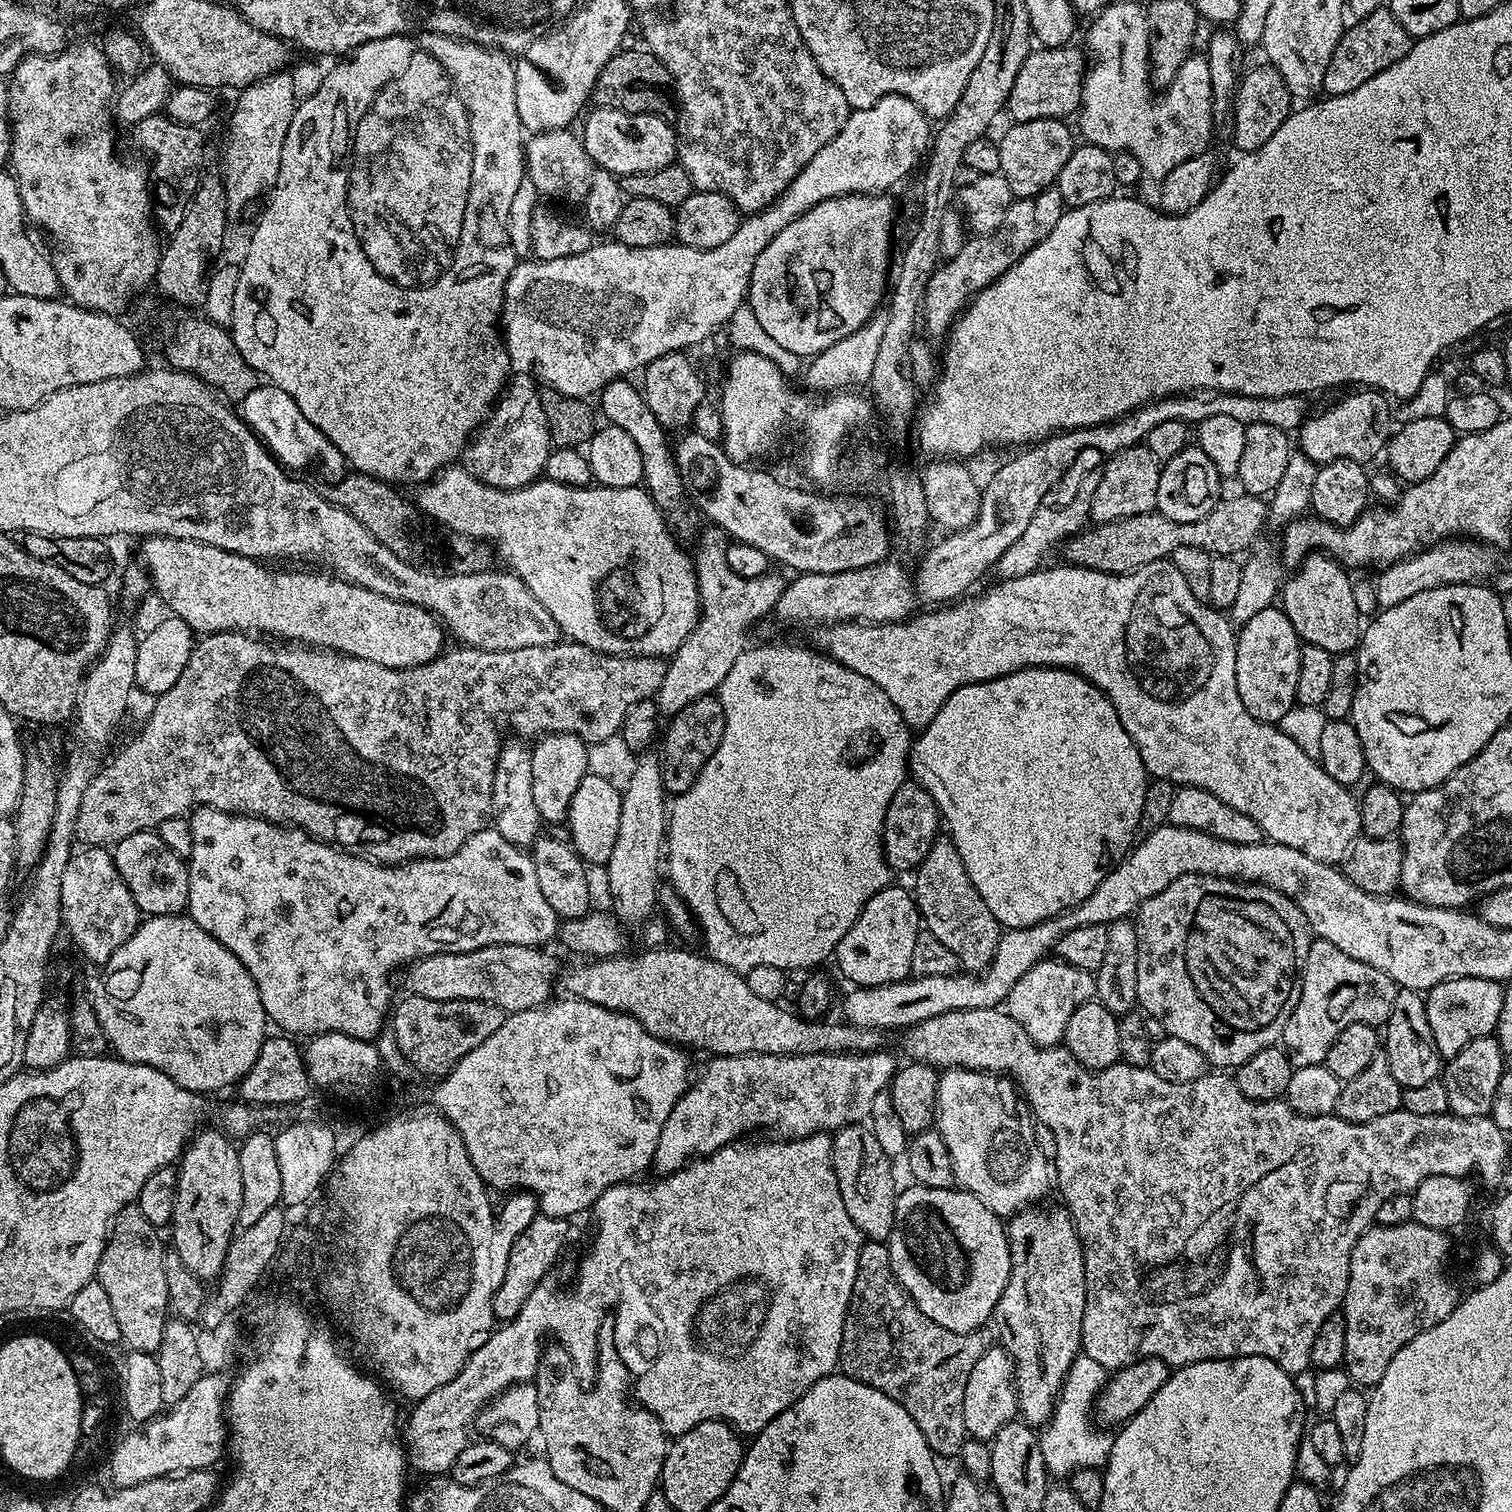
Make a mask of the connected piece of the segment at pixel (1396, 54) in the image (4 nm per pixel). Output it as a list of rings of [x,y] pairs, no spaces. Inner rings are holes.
[[[1379,8],[1374,10],[1374,14],[1366,14],[1366,18],[1349,23],[1330,58],[1330,66],[1326,66],[1323,95],[1337,96],[1358,90],[1358,86],[1362,86],[1362,82],[1370,82],[1374,74],[1406,58],[1413,43],[1413,36],[1399,24],[1398,18],[1394,18],[1388,8]]]

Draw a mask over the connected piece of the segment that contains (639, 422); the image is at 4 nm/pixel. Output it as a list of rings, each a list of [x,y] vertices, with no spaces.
[[[617,377],[599,393],[598,400],[600,400],[602,412],[607,419],[605,421],[628,433],[634,444],[638,446],[643,487],[647,488],[652,501],[664,513],[667,523],[677,533],[692,532],[696,528],[698,512],[690,503],[684,479],[678,470],[675,451],[671,441],[668,442],[667,429],[664,429],[651,413],[650,406],[647,406],[639,387],[637,385],[635,387],[630,381],[632,380],[628,378]]]

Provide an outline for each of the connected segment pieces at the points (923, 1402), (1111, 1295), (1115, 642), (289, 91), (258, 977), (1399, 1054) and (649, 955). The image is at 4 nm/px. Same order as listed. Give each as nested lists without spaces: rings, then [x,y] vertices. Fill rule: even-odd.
[[[865,1239],[858,1254],[858,1274],[854,1274],[854,1290],[848,1303],[846,1322],[842,1330],[839,1371],[853,1380],[869,1384],[874,1390],[886,1394],[898,1402],[914,1418],[918,1430],[926,1438],[930,1450],[940,1458],[943,1456],[959,1457],[964,1441],[968,1436],[966,1418],[962,1418],[962,1402],[966,1398],[966,1378],[974,1370],[978,1358],[990,1346],[990,1340],[983,1331],[955,1332],[930,1322],[922,1310],[912,1301],[908,1291],[896,1281],[892,1264],[888,1260],[888,1245],[879,1240]]]
[[[994,1007],[994,1008],[979,1008],[979,1009],[978,1009],[978,1010],[962,1010],[962,1011],[961,1011],[961,1012],[947,1012],[947,1013],[946,1013],[946,1014],[938,1014],[938,1015],[937,1015],[937,1016],[935,1016],[935,1017],[934,1017],[934,1018],[926,1018],[926,1019],[925,1019],[925,1020],[923,1020],[923,1021],[922,1021],[922,1022],[918,1022],[918,1023],[917,1023],[917,1024],[915,1024],[915,1025],[914,1025],[914,1027],[912,1027],[912,1028],[906,1028],[906,1029],[903,1029],[903,1032],[902,1032],[902,1036],[904,1036],[904,1052],[905,1052],[905,1054],[906,1054],[906,1055],[908,1055],[908,1057],[907,1057],[907,1059],[908,1059],[908,1060],[909,1060],[909,1061],[912,1061],[912,1062],[915,1062],[915,1063],[917,1063],[917,1064],[928,1064],[928,1065],[929,1065],[929,1066],[931,1066],[931,1067],[932,1067],[932,1068],[935,1068],[935,1069],[937,1069],[937,1070],[947,1070],[947,1069],[949,1069],[949,1068],[951,1068],[951,1067],[954,1067],[954,1068],[974,1068],[974,1069],[977,1069],[977,1070],[979,1070],[979,1071],[982,1071],[982,1072],[991,1072],[991,1073],[993,1073],[993,1074],[1003,1074],[1003,1075],[1005,1075],[1005,1076],[1007,1076],[1007,1077],[1008,1077],[1008,1079],[1009,1079],[1009,1080],[1011,1080],[1011,1081],[1012,1081],[1012,1083],[1013,1083],[1013,1084],[1015,1084],[1015,1085],[1016,1085],[1016,1087],[1017,1087],[1017,1089],[1018,1089],[1018,1091],[1019,1091],[1019,1093],[1020,1093],[1020,1095],[1021,1095],[1021,1097],[1022,1097],[1022,1099],[1023,1099],[1023,1101],[1024,1101],[1024,1103],[1025,1103],[1025,1104],[1027,1104],[1027,1105],[1028,1105],[1028,1107],[1029,1107],[1029,1109],[1030,1109],[1030,1111],[1031,1111],[1031,1113],[1032,1113],[1032,1115],[1033,1115],[1033,1117],[1034,1117],[1034,1120],[1035,1120],[1035,1123],[1036,1123],[1036,1124],[1045,1124],[1045,1125],[1046,1125],[1046,1127],[1047,1127],[1047,1128],[1048,1128],[1048,1129],[1049,1129],[1049,1130],[1050,1130],[1050,1134],[1054,1134],[1054,1146],[1055,1146],[1055,1147],[1056,1147],[1056,1154],[1055,1154],[1055,1157],[1054,1157],[1054,1184],[1055,1184],[1055,1187],[1056,1187],[1056,1184],[1057,1184],[1057,1186],[1058,1186],[1058,1187],[1060,1187],[1060,1196],[1061,1196],[1061,1198],[1062,1198],[1062,1199],[1064,1199],[1064,1202],[1062,1202],[1062,1204],[1063,1204],[1063,1207],[1064,1207],[1064,1208],[1065,1208],[1065,1209],[1067,1209],[1067,1211],[1068,1211],[1068,1213],[1069,1213],[1069,1215],[1070,1215],[1070,1216],[1071,1216],[1071,1218],[1072,1218],[1072,1222],[1073,1222],[1073,1226],[1074,1226],[1074,1227],[1075,1227],[1075,1228],[1076,1228],[1076,1232],[1077,1232],[1077,1236],[1078,1236],[1078,1238],[1079,1238],[1079,1239],[1080,1239],[1080,1240],[1081,1240],[1081,1246],[1082,1246],[1082,1258],[1084,1258],[1084,1259],[1085,1259],[1085,1284],[1086,1284],[1086,1302],[1085,1302],[1085,1313],[1084,1313],[1084,1315],[1083,1315],[1083,1317],[1082,1317],[1082,1330],[1081,1330],[1081,1349],[1082,1349],[1082,1352],[1083,1352],[1083,1355],[1085,1355],[1085,1356],[1088,1356],[1088,1357],[1089,1357],[1089,1358],[1091,1358],[1091,1359],[1092,1359],[1092,1360],[1093,1360],[1093,1361],[1094,1361],[1094,1362],[1098,1362],[1098,1366],[1102,1366],[1102,1367],[1103,1367],[1103,1368],[1105,1368],[1105,1369],[1106,1369],[1106,1370],[1115,1370],[1115,1369],[1117,1369],[1117,1368],[1125,1368],[1125,1367],[1126,1367],[1126,1366],[1130,1366],[1130,1365],[1131,1365],[1131,1364],[1133,1364],[1133,1363],[1134,1363],[1134,1362],[1138,1362],[1138,1361],[1139,1361],[1139,1360],[1150,1360],[1150,1359],[1154,1359],[1154,1360],[1161,1360],[1161,1361],[1162,1361],[1162,1362],[1163,1362],[1163,1364],[1167,1364],[1167,1365],[1169,1365],[1169,1366],[1171,1366],[1171,1367],[1172,1367],[1172,1368],[1173,1368],[1173,1369],[1177,1369],[1177,1368],[1185,1368],[1185,1366],[1187,1366],[1187,1365],[1188,1365],[1188,1364],[1193,1364],[1193,1363],[1194,1363],[1194,1362],[1202,1362],[1202,1361],[1203,1361],[1203,1360],[1232,1360],[1232,1359],[1234,1359],[1234,1358],[1235,1358],[1235,1357],[1236,1357],[1236,1356],[1261,1356],[1261,1357],[1262,1357],[1262,1358],[1270,1358],[1270,1359],[1271,1359],[1271,1360],[1272,1360],[1272,1361],[1273,1361],[1273,1362],[1275,1362],[1275,1364],[1277,1364],[1277,1365],[1278,1365],[1278,1366],[1282,1366],[1282,1370],[1286,1370],[1286,1371],[1287,1371],[1287,1372],[1291,1372],[1291,1373],[1293,1373],[1293,1374],[1299,1374],[1299,1372],[1304,1372],[1304,1371],[1306,1371],[1306,1370],[1307,1370],[1307,1371],[1309,1371],[1309,1368],[1310,1368],[1310,1346],[1314,1346],[1314,1334],[1318,1334],[1318,1330],[1319,1330],[1319,1328],[1320,1328],[1320,1327],[1322,1327],[1322,1322],[1326,1322],[1326,1318],[1330,1318],[1330,1314],[1334,1314],[1334,1313],[1335,1313],[1335,1312],[1337,1312],[1337,1310],[1338,1310],[1338,1309],[1339,1309],[1339,1308],[1340,1308],[1340,1307],[1341,1307],[1341,1304],[1342,1304],[1342,1301],[1343,1301],[1343,1299],[1344,1299],[1344,1295],[1345,1295],[1345,1294],[1346,1294],[1346,1286],[1347,1286],[1347,1285],[1348,1285],[1348,1279],[1349,1279],[1349,1278],[1350,1278],[1350,1254],[1351,1254],[1351,1253],[1352,1253],[1352,1251],[1353,1251],[1353,1250],[1354,1250],[1354,1246],[1355,1246],[1355,1245],[1356,1245],[1356,1243],[1357,1243],[1357,1242],[1358,1242],[1358,1238],[1362,1238],[1362,1234],[1363,1234],[1363,1233],[1364,1233],[1364,1231],[1365,1231],[1365,1230],[1366,1230],[1366,1229],[1367,1229],[1367,1228],[1371,1228],[1371,1227],[1373,1227],[1373,1224],[1374,1224],[1374,1221],[1375,1221],[1375,1218],[1376,1218],[1376,1215],[1377,1215],[1377,1214],[1378,1214],[1378,1206],[1382,1206],[1382,1202],[1386,1202],[1386,1198],[1390,1198],[1390,1197],[1391,1197],[1391,1196],[1394,1196],[1394,1195],[1397,1195],[1397,1194],[1408,1194],[1408,1193],[1411,1193],[1411,1191],[1412,1191],[1412,1189],[1414,1189],[1414,1188],[1417,1188],[1417,1186],[1419,1186],[1419,1184],[1421,1184],[1421,1182],[1422,1182],[1422,1181],[1423,1181],[1423,1180],[1425,1180],[1425,1179],[1426,1179],[1426,1177],[1427,1177],[1427,1176],[1433,1176],[1433,1175],[1434,1175],[1434,1174],[1450,1174],[1450,1175],[1451,1175],[1451,1176],[1462,1176],[1462,1177],[1465,1177],[1465,1178],[1468,1178],[1468,1177],[1471,1177],[1471,1176],[1472,1176],[1472,1175],[1473,1175],[1473,1174],[1472,1174],[1472,1173],[1471,1173],[1471,1172],[1480,1172],[1480,1180],[1481,1180],[1481,1182],[1482,1182],[1482,1183],[1484,1183],[1484,1184],[1485,1184],[1485,1186],[1486,1186],[1486,1187],[1488,1187],[1488,1188],[1492,1188],[1492,1187],[1494,1187],[1494,1186],[1495,1186],[1495,1184],[1500,1184],[1500,1183],[1502,1183],[1502,1182],[1503,1182],[1503,1180],[1504,1180],[1504,1171],[1506,1171],[1506,1170],[1507,1170],[1507,1168],[1508,1168],[1508,1140],[1509,1140],[1509,1137],[1508,1137],[1508,1136],[1507,1136],[1507,1135],[1506,1135],[1506,1134],[1505,1134],[1505,1132],[1503,1132],[1503,1131],[1502,1131],[1502,1130],[1498,1130],[1498,1126],[1494,1126],[1494,1122],[1493,1122],[1493,1121],[1492,1121],[1492,1120],[1491,1120],[1491,1118],[1489,1118],[1489,1117],[1488,1117],[1488,1116],[1475,1116],[1475,1117],[1474,1117],[1474,1118],[1462,1118],[1462,1117],[1461,1117],[1461,1116],[1454,1116],[1454,1115],[1451,1115],[1451,1114],[1445,1114],[1445,1115],[1443,1115],[1443,1116],[1431,1116],[1431,1115],[1430,1115],[1430,1114],[1410,1114],[1410,1113],[1409,1113],[1409,1112],[1406,1112],[1406,1111],[1403,1111],[1403,1110],[1401,1110],[1401,1111],[1398,1111],[1398,1112],[1391,1112],[1391,1113],[1390,1113],[1390,1114],[1382,1114],[1382,1118],[1374,1118],[1374,1122],[1362,1122],[1362,1123],[1361,1123],[1361,1124],[1348,1124],[1348,1123],[1347,1123],[1347,1122],[1346,1122],[1346,1121],[1344,1121],[1344,1120],[1341,1120],[1341,1119],[1340,1119],[1340,1117],[1339,1117],[1339,1116],[1337,1116],[1337,1115],[1335,1115],[1335,1114],[1333,1114],[1333,1115],[1331,1115],[1331,1116],[1303,1116],[1303,1115],[1302,1115],[1302,1114],[1298,1114],[1298,1113],[1297,1113],[1297,1112],[1296,1112],[1296,1111],[1295,1111],[1295,1110],[1294,1110],[1294,1109],[1292,1109],[1292,1108],[1291,1108],[1291,1107],[1290,1107],[1290,1106],[1289,1106],[1289,1104],[1288,1104],[1288,1103],[1286,1103],[1286,1102],[1285,1102],[1285,1101],[1284,1101],[1284,1100],[1283,1100],[1283,1099],[1279,1099],[1279,1100],[1251,1100],[1251,1099],[1250,1099],[1250,1098],[1246,1098],[1246,1094],[1242,1094],[1242,1090],[1238,1090],[1238,1086],[1237,1086],[1237,1085],[1236,1085],[1236,1081],[1235,1081],[1235,1079],[1233,1079],[1233,1077],[1232,1077],[1232,1076],[1231,1076],[1231,1075],[1228,1075],[1228,1074],[1205,1074],[1205,1075],[1204,1075],[1204,1076],[1203,1076],[1203,1077],[1202,1077],[1202,1078],[1198,1078],[1198,1079],[1197,1079],[1197,1080],[1195,1080],[1195,1081],[1194,1081],[1194,1082],[1182,1082],[1182,1083],[1181,1083],[1181,1084],[1179,1084],[1179,1083],[1178,1083],[1178,1082],[1166,1082],[1166,1078],[1158,1078],[1158,1074],[1154,1074],[1154,1073],[1153,1073],[1153,1072],[1152,1072],[1152,1070],[1151,1070],[1151,1067],[1146,1067],[1146,1068],[1135,1068],[1135,1067],[1134,1067],[1134,1066],[1130,1066],[1130,1065],[1129,1065],[1129,1064],[1126,1064],[1126,1063],[1123,1063],[1123,1062],[1117,1062],[1117,1063],[1114,1063],[1114,1064],[1112,1064],[1112,1065],[1111,1065],[1111,1066],[1110,1066],[1110,1067],[1109,1067],[1109,1068],[1104,1068],[1104,1069],[1103,1069],[1103,1070],[1102,1070],[1102,1071],[1101,1071],[1101,1072],[1093,1072],[1093,1071],[1092,1071],[1092,1069],[1090,1069],[1090,1068],[1087,1068],[1087,1067],[1086,1067],[1086,1066],[1082,1066],[1082,1062],[1078,1062],[1078,1058],[1074,1058],[1074,1054],[1070,1054],[1070,1050],[1069,1050],[1069,1049],[1068,1049],[1068,1048],[1066,1048],[1066,1047],[1063,1047],[1063,1046],[1057,1046],[1057,1047],[1054,1047],[1054,1048],[1043,1048],[1043,1047],[1042,1047],[1042,1046],[1038,1046],[1038,1045],[1037,1045],[1037,1044],[1035,1044],[1035,1043],[1034,1043],[1034,1041],[1033,1041],[1033,1040],[1032,1040],[1032,1039],[1031,1039],[1031,1038],[1030,1038],[1030,1034],[1026,1034],[1026,1030],[1022,1030],[1022,1026],[1018,1026],[1018,1022],[1014,1022],[1014,1018],[1013,1018],[1013,1017],[1012,1017],[1012,1016],[1009,1016],[1009,1015],[1008,1015],[1008,1013],[1007,1013],[1007,1011],[1004,1011],[1004,1010],[1001,1010],[1001,1009],[1000,1009],[1000,1008],[999,1008],[999,1007]],[[1314,1150],[1316,1150],[1316,1151],[1318,1151],[1318,1152],[1320,1152],[1320,1153],[1318,1153],[1318,1154],[1317,1154],[1317,1156],[1308,1156],[1308,1157],[1306,1157],[1306,1158],[1305,1158],[1305,1160],[1292,1160],[1292,1159],[1294,1159],[1294,1158],[1295,1158],[1295,1156],[1296,1156],[1296,1155],[1298,1155],[1298,1154],[1299,1154],[1299,1152],[1312,1152],[1312,1151],[1314,1151]],[[1239,1196],[1240,1196],[1240,1201],[1238,1201],[1238,1202],[1237,1202],[1237,1204],[1236,1204],[1236,1205],[1234,1205],[1234,1206],[1233,1206],[1233,1208],[1224,1208],[1224,1207],[1226,1207],[1226,1206],[1227,1206],[1227,1204],[1228,1204],[1228,1203],[1230,1203],[1230,1202],[1231,1202],[1231,1200],[1236,1200],[1236,1199],[1238,1199],[1238,1198],[1239,1198]],[[1256,1224],[1272,1224],[1272,1232],[1268,1232],[1268,1228],[1256,1228]],[[1193,1230],[1196,1230],[1196,1236],[1192,1236],[1192,1242],[1191,1242],[1191,1243],[1188,1243],[1188,1260],[1196,1260],[1196,1264],[1200,1264],[1200,1268],[1196,1268],[1196,1264],[1188,1264],[1188,1268],[1192,1268],[1192,1272],[1184,1272],[1184,1268],[1180,1268],[1180,1280],[1176,1280],[1176,1276],[1172,1276],[1172,1272],[1168,1272],[1168,1276],[1164,1276],[1164,1272],[1160,1272],[1160,1276],[1152,1276],[1152,1280],[1148,1280],[1148,1284],[1140,1284],[1140,1260],[1144,1260],[1144,1256],[1156,1256],[1156,1252],[1148,1252],[1148,1248],[1156,1248],[1156,1240],[1168,1240],[1168,1244],[1180,1244],[1180,1240],[1184,1240],[1184,1236],[1188,1236],[1188,1232],[1192,1232],[1192,1231],[1193,1231]]]
[[[1171,559],[1150,562],[1146,566],[1136,568],[1133,572],[1123,572],[1122,574],[1110,574],[1075,566],[1048,567],[1041,566],[1036,571],[1022,577],[1001,579],[989,592],[982,593],[977,600],[964,598],[959,602],[937,607],[935,610],[921,611],[919,614],[909,616],[907,620],[894,624],[865,624],[863,622],[826,624],[815,629],[817,632],[813,634],[811,643],[819,651],[837,660],[842,666],[862,674],[862,678],[870,678],[870,682],[874,682],[874,686],[878,686],[886,694],[886,698],[890,698],[890,702],[898,710],[898,714],[912,730],[925,728],[934,718],[934,714],[938,714],[938,710],[942,710],[946,698],[950,698],[950,694],[954,694],[954,690],[967,684],[986,682],[1023,668],[1069,669],[1080,676],[1085,676],[1112,703],[1122,726],[1126,726],[1126,734],[1130,734],[1130,738],[1136,744],[1144,763],[1144,771],[1149,777],[1166,780],[1173,786],[1210,790],[1210,794],[1222,798],[1222,802],[1226,802],[1226,806],[1234,806],[1234,810],[1242,810],[1242,814],[1246,814],[1246,818],[1254,818],[1254,822],[1258,822],[1261,833],[1271,843],[1294,846],[1294,850],[1302,850],[1302,854],[1306,854],[1318,862],[1333,866],[1339,865],[1348,855],[1348,849],[1352,847],[1357,836],[1362,832],[1360,805],[1357,797],[1355,795],[1352,797],[1350,794],[1352,792],[1336,782],[1323,768],[1319,759],[1308,756],[1307,752],[1302,750],[1301,746],[1294,742],[1293,738],[1288,737],[1279,726],[1254,718],[1254,714],[1250,714],[1250,710],[1246,710],[1246,706],[1242,706],[1242,698],[1238,698],[1237,633],[1234,631],[1233,621],[1223,611],[1209,606],[1203,600],[1194,598],[1194,594],[1190,594],[1190,586],[1186,586],[1186,581],[1182,579],[1182,574],[1178,574]]]
[[[287,71],[262,78],[248,85],[237,96],[240,97],[236,100],[236,109],[232,112],[232,122],[228,126],[228,149],[224,152],[224,168],[222,167],[226,202],[228,211],[232,214],[246,211],[260,195],[261,199],[275,186],[282,162],[282,146],[286,146],[286,134],[290,130],[290,122],[294,118],[298,103],[294,94],[294,82]]]
[[[218,808],[195,809],[190,816],[194,834],[194,850],[188,857],[188,907],[187,915],[192,917],[206,934],[210,934],[226,950],[230,950],[246,966],[250,978],[258,986],[262,998],[264,1013],[269,1021],[276,1024],[281,1033],[293,1037],[311,1038],[323,1032],[337,1032],[350,1038],[375,1041],[385,1031],[386,1021],[394,1008],[392,1000],[392,975],[399,973],[405,966],[424,956],[433,956],[439,952],[473,952],[495,944],[517,944],[518,946],[547,945],[547,940],[555,941],[558,936],[558,917],[546,902],[531,855],[521,845],[511,844],[496,832],[495,827],[483,828],[478,834],[466,838],[464,845],[457,852],[433,860],[409,860],[406,864],[377,864],[375,860],[356,855],[355,852],[341,850],[335,844],[325,844],[316,839],[303,828],[281,826],[265,820],[263,816],[250,816],[238,812],[223,812]]]
[[[1400,988],[1394,998],[1394,1006],[1382,1028],[1382,1050],[1390,1062],[1390,1071],[1394,1079],[1400,1083],[1401,1089],[1410,1086],[1423,1086],[1425,1082],[1437,1079],[1442,1072],[1442,1057],[1434,1042],[1434,1034],[1430,1031],[1430,1018],[1426,1018],[1425,997],[1412,988]]]
[[[649,947],[649,952],[642,953],[640,957],[621,954],[576,962],[580,964],[574,965],[565,976],[563,973],[559,977],[559,987],[561,984],[568,991],[565,993],[569,997],[636,1017],[636,1021],[659,1040],[669,1041],[688,1050],[705,1048],[712,1056],[805,1056],[827,1052],[875,1052],[881,1047],[881,1033],[875,1028],[859,1028],[847,1022],[824,1024],[828,1022],[805,1020],[779,1003],[758,998],[758,994],[753,994],[750,986],[746,986],[744,976],[723,959],[707,960],[696,952],[668,947]]]

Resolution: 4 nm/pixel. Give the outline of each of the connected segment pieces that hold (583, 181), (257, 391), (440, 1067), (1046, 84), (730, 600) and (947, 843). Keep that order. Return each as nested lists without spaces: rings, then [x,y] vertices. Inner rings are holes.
[[[572,130],[535,133],[527,141],[524,150],[524,162],[526,165],[526,178],[536,187],[536,191],[541,197],[549,196],[549,198],[544,198],[552,202],[560,202],[556,200],[569,200],[570,203],[576,205],[579,205],[586,198],[586,194],[590,190],[594,165],[592,159],[586,154],[583,139],[577,133],[575,136]]]
[[[259,383],[240,401],[241,420],[259,437],[277,461],[287,469],[306,468],[318,462],[321,481],[327,476],[343,476],[348,473],[348,463],[340,450],[298,408],[292,396],[273,384]]]
[[[411,994],[405,997],[391,1013],[390,1031],[396,1037],[398,1050],[402,1050],[409,1069],[416,1071],[417,1068],[435,1078],[447,1076],[470,1050],[482,1046],[482,1042],[502,1026],[506,1015],[503,1008],[485,1000],[431,1000]]]
[[[1043,46],[1037,47],[1035,50],[1028,53],[1026,62],[1022,62],[1022,70],[1018,72],[1018,78],[1014,80],[1014,86],[1008,95],[1008,103],[1006,105],[1007,115],[1012,115],[1011,118],[1015,123],[1021,124],[1022,122],[1030,122],[1034,118],[1054,118],[1059,120],[1061,118],[1068,118],[1068,115],[1075,113],[1080,106],[1080,95],[1082,94],[1082,86],[1084,85],[1084,73],[1086,71],[1086,56],[1083,51],[1079,52],[1078,49],[1072,48],[1073,46],[1065,46],[1063,48],[1046,48]]]
[[[715,527],[713,531],[716,548],[700,548],[694,552],[696,585],[700,589],[700,621],[667,661],[666,678],[662,678],[662,686],[654,697],[654,703],[663,715],[664,712],[668,716],[683,713],[686,706],[719,689],[726,674],[730,674],[730,666],[738,662],[738,654],[749,647],[748,627],[767,612],[769,615],[784,593],[785,577],[780,577],[775,570],[758,578],[734,574],[726,562],[730,537],[722,528]]]
[[[937,835],[930,854],[926,854],[920,867],[915,869],[915,876],[916,906],[927,932],[934,934],[934,938],[938,938],[942,946],[947,946],[957,956],[965,973],[979,974],[989,968],[996,957],[1002,926],[994,918],[994,914],[990,914],[990,906],[982,902],[982,894],[974,890],[974,882],[970,882],[970,874],[966,874],[966,866],[951,836]]]

